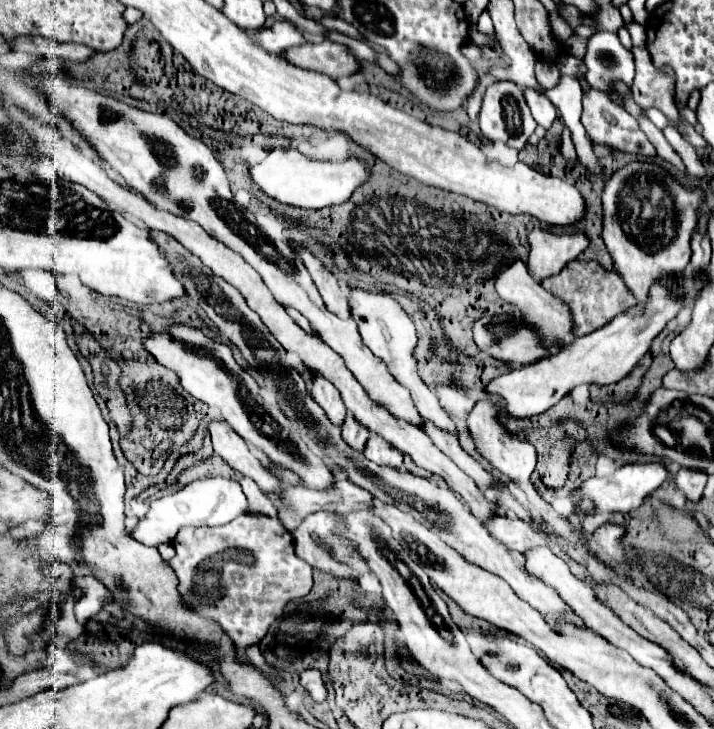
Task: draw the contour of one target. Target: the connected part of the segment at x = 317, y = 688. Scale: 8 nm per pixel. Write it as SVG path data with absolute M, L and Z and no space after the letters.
M308 668L300 674L300 684L310 692L310 696L316 700L316 702L324 702L326 696L328 696L328 690L324 686L324 678L318 670L314 668Z

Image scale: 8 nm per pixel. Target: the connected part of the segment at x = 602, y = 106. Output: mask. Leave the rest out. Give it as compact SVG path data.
M588 90L584 92L584 112L582 112L582 124L586 128L586 136L592 140L592 146L606 146L610 150L620 150L620 152L632 152L636 156L644 158L654 158L656 150L646 138L646 134L640 130L638 122L620 106L616 106L608 94L600 90Z

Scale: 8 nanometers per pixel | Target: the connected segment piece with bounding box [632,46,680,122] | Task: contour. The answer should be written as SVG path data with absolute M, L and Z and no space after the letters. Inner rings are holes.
M632 48L636 58L636 76L632 84L632 98L640 108L658 108L662 110L672 122L680 120L680 114L674 104L674 80L668 74L662 74L654 68L648 50Z

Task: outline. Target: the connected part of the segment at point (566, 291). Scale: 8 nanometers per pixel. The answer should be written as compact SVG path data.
M574 260L556 276L542 280L544 290L548 290L554 298L560 298L572 310L572 334L584 336L600 326L608 324L616 314L624 312L628 306L636 304L636 298L624 286L622 278L616 272L604 272L596 262Z

